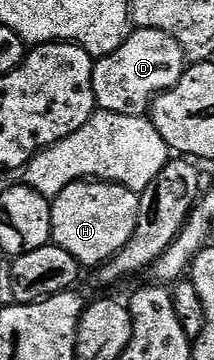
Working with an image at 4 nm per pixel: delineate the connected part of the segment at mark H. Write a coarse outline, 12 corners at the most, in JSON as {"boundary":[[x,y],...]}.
{"boundary":[[75,181],[51,198],[51,244],[99,267],[130,243],[140,194]]}

